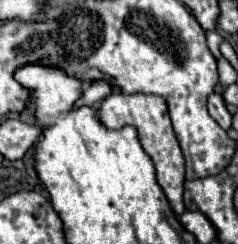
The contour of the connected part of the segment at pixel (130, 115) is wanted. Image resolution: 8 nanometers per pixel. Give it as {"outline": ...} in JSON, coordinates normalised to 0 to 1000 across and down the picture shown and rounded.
{"outline":[[[475,373],[458,398],[433,406],[416,480],[441,520],[458,529],[508,529],[517,512],[559,512],[584,537],[584,578],[609,611],[609,627],[643,652],[643,676],[660,693],[660,742],[685,766],[735,881],[761,881],[777,865],[769,840],[769,750],[777,750],[777,652],[761,627],[761,602],[744,586],[718,488],[710,488],[710,447],[702,414],[668,389],[609,389],[609,381],[559,381],[525,389],[508,373]]]}

